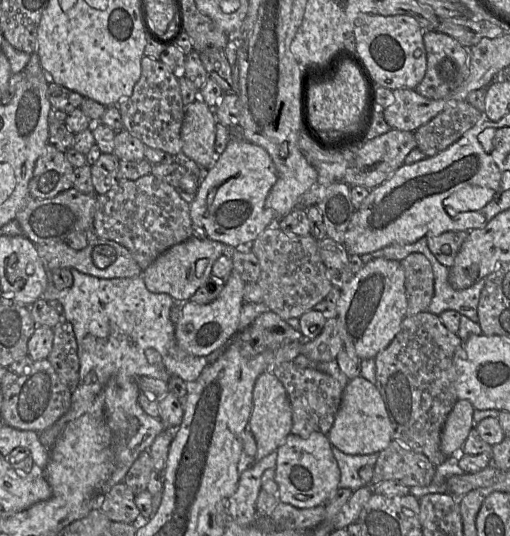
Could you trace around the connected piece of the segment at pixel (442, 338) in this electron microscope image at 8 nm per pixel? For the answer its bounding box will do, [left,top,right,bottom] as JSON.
[374,312,461,466]

